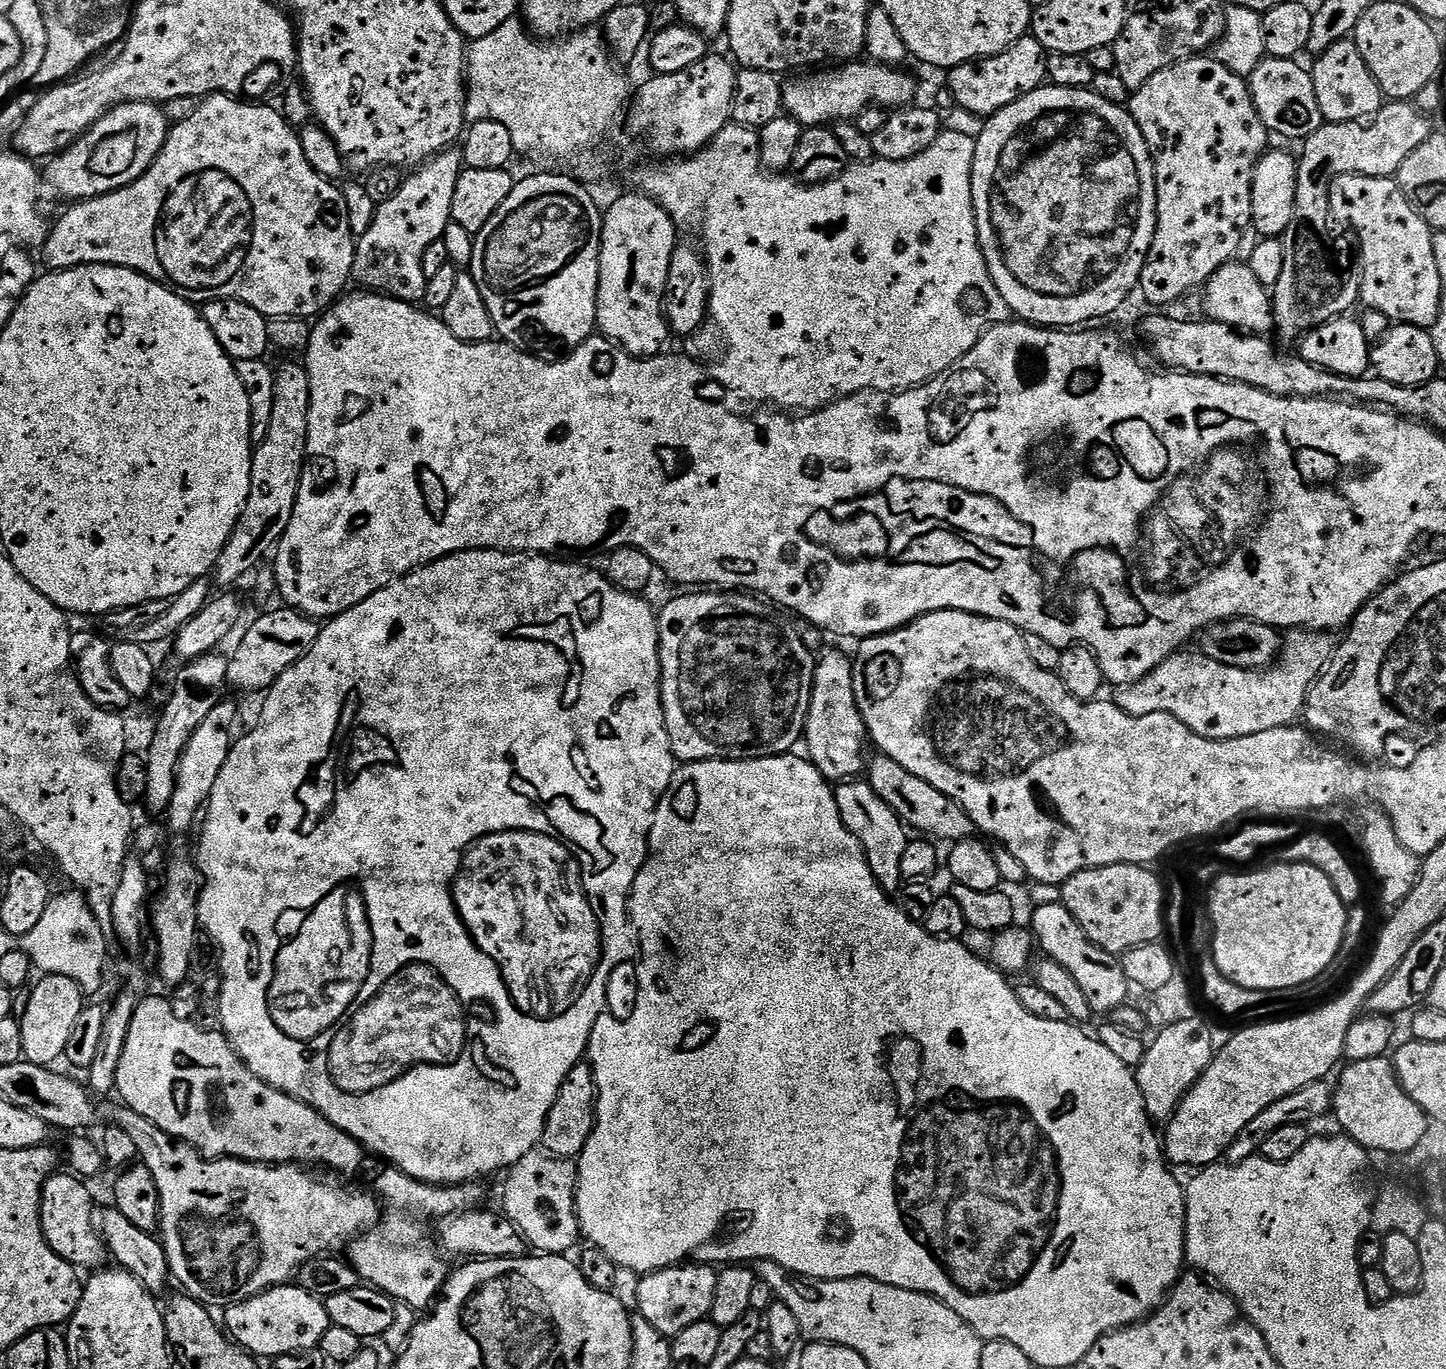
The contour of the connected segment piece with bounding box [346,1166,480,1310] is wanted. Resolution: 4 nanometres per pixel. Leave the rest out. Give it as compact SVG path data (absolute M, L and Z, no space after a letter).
M388 1166L385 1169L380 1188L384 1191L386 1211L376 1227L348 1245L346 1259L365 1285L377 1288L393 1300L409 1304L414 1309L428 1310L441 1295L444 1282L450 1275L449 1261L438 1251L433 1233L432 1236L428 1233L428 1223L432 1219L439 1222L446 1216L475 1209L480 1192L472 1182L451 1186L423 1184L398 1168Z

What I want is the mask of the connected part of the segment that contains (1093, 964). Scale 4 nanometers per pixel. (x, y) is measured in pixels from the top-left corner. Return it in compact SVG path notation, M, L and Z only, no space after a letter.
M1037 903L1037 908L1032 912L1032 924L1030 931L1035 943L1044 951L1043 955L1047 959L1058 962L1062 970L1067 970L1074 977L1074 982L1078 982L1082 994L1086 994L1086 1002L1090 1002L1090 1010L1093 1014L1110 1014L1118 1010L1123 1004L1129 1003L1130 985L1124 965L1113 953L1102 950L1090 938L1086 938L1086 930L1078 926L1078 918L1066 910L1066 906L1061 903L1043 904Z

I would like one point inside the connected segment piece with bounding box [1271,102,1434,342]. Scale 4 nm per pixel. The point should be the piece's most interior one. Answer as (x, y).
(1321, 280)

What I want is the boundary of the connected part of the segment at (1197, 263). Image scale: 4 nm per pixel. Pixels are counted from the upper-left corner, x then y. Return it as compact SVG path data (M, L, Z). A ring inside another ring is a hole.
M1208 54L1192 56L1190 59L1178 62L1166 70L1158 70L1158 74L1154 74L1154 78L1150 78L1150 82L1146 82L1133 91L1132 99L1128 101L1126 107L1128 113L1134 118L1136 125L1142 130L1144 141L1152 155L1152 165L1156 171L1156 229L1154 230L1154 238L1148 251L1148 257L1142 266L1138 292L1152 304L1172 304L1179 296L1184 296L1187 292L1194 291L1195 288L1197 290L1203 289L1209 278L1223 264L1229 263L1235 257L1232 255L1236 251L1238 253L1241 251L1246 239L1244 231L1249 231L1252 223L1252 175L1256 169L1256 164L1259 163L1264 153L1269 151L1268 139L1270 139L1270 133L1254 106L1249 81L1243 76L1226 70L1226 66L1222 66L1222 62L1218 62Z

